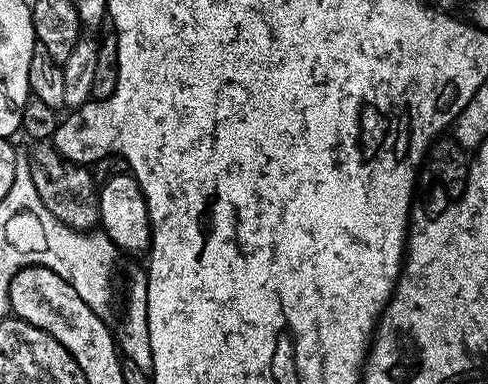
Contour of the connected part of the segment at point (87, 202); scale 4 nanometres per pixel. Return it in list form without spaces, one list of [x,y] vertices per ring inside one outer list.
[[[38,143],[33,146],[34,150],[29,150],[30,158],[30,174],[32,175],[32,183],[36,183],[36,195],[40,195],[40,203],[44,203],[44,207],[48,207],[48,211],[52,211],[52,215],[56,215],[56,219],[60,219],[60,223],[64,223],[68,227],[79,231],[90,231],[99,224],[100,207],[98,206],[99,186],[94,185],[94,177],[89,173],[87,166],[82,163],[71,163],[54,150],[53,144]]]

